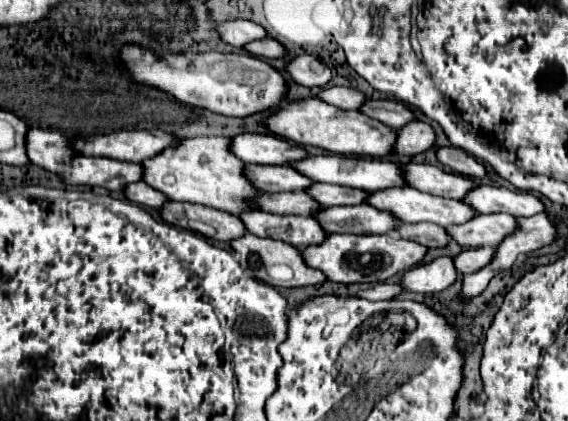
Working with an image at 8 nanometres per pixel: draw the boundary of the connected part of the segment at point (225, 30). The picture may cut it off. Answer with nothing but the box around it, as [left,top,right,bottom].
[215,19,265,47]

